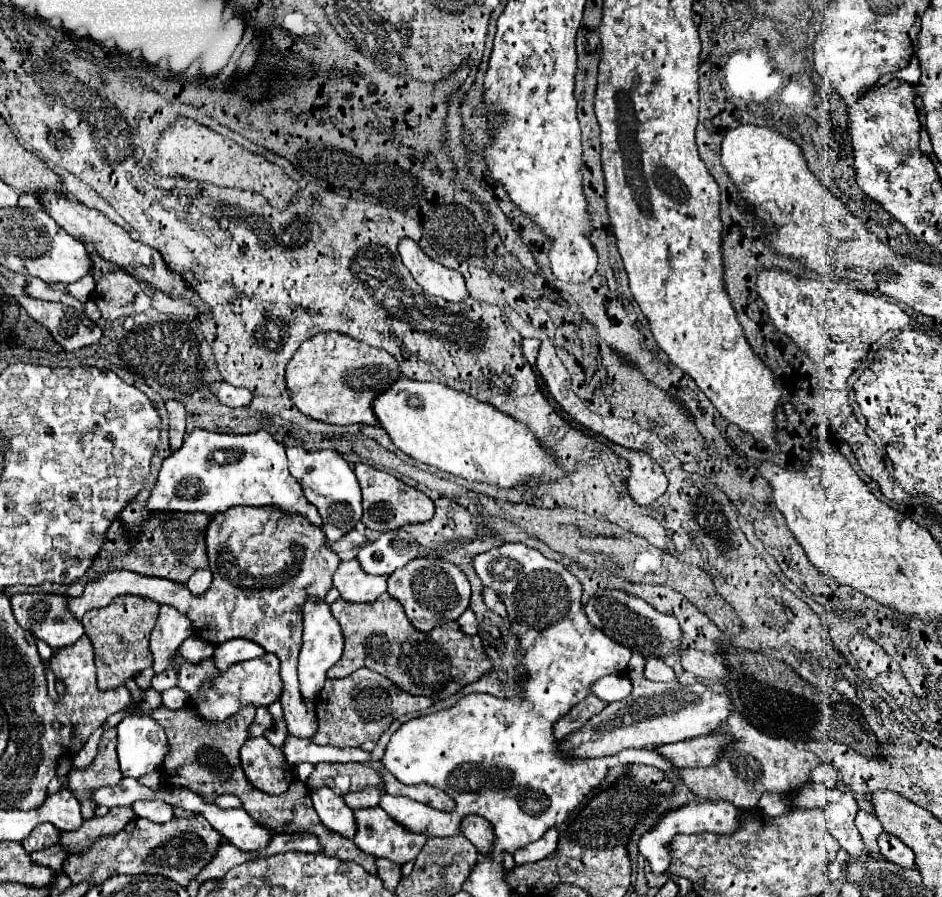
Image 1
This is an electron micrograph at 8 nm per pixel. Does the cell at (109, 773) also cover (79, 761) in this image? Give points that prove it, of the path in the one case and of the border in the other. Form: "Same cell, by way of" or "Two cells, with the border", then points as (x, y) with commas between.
Two cells, with the border (73, 769), (84, 769), (84, 767), (88, 767), (94, 761), (104, 731)

